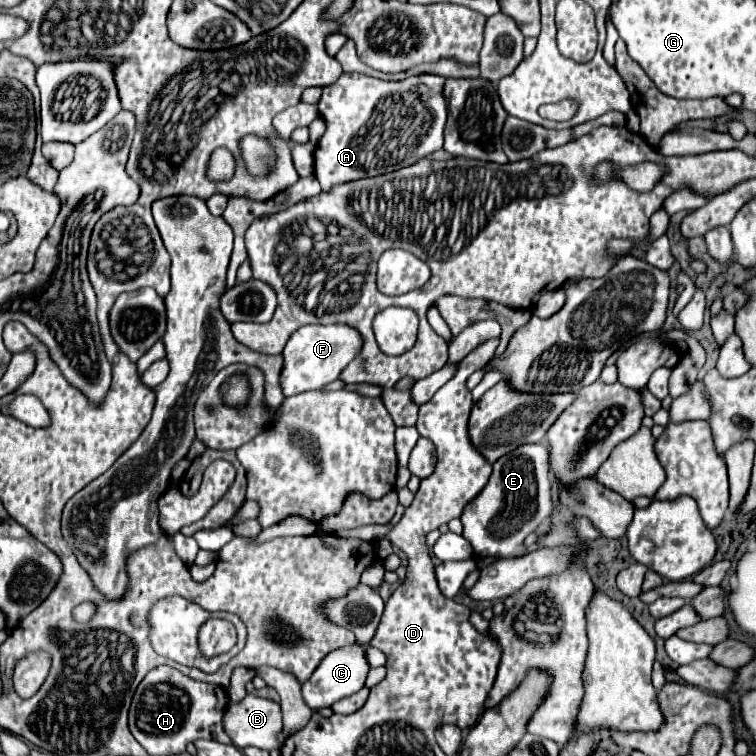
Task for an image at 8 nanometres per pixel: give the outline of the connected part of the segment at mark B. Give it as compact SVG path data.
M252 693L246 695L246 699L242 699L240 703L230 703L226 713L224 713L224 729L230 735L232 743L236 747L246 747L246 745L254 745L266 751L272 749L280 749L282 743L278 741L278 735L282 731L282 713L280 713L280 705L272 699L264 699L264 697L256 697Z

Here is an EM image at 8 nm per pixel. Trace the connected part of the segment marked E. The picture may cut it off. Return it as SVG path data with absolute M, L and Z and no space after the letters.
M544 443L522 445L508 455L500 457L494 465L494 471L484 487L484 491L468 503L464 509L462 525L464 537L474 547L476 559L486 557L520 557L526 547L524 537L536 531L544 519L552 513L552 497L550 497L550 477L548 477L548 447Z

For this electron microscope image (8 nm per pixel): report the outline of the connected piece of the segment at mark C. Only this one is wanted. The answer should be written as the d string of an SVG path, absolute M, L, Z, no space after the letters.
M354 643L354 645L348 645L348 647L340 647L338 651L332 651L330 655L326 655L322 659L322 663L316 667L316 671L312 673L312 677L302 685L304 701L308 703L310 709L330 707L332 703L344 699L346 695L360 691L364 687L368 671L370 671L370 665L368 665L368 659L366 659L366 647L364 645Z

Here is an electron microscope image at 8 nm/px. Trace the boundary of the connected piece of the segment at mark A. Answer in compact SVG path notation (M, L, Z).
M342 73L340 79L324 87L322 99L318 103L320 115L326 119L326 133L314 151L314 175L324 193L332 191L334 185L384 175L402 167L408 167L428 153L442 147L444 123L446 123L446 101L442 97L444 77L438 75L418 75L404 81L380 81L360 73Z

